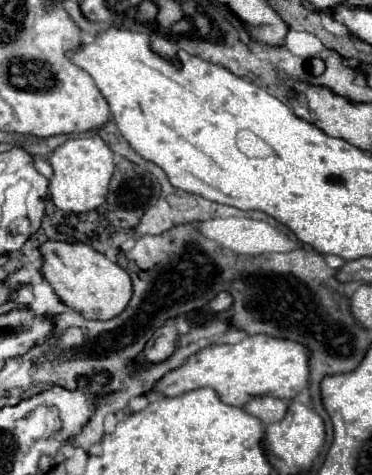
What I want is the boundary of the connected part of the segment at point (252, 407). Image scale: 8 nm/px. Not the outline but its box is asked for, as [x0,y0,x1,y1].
[244,396,288,424]

